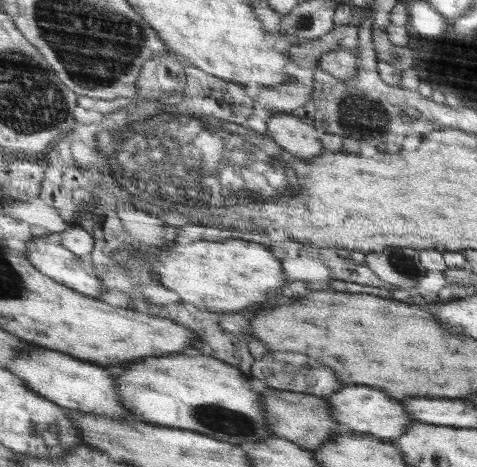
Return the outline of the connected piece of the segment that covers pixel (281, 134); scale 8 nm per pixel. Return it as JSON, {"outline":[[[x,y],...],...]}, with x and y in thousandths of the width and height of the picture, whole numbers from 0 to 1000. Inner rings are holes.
{"outline":[[[583,242],[558,257],[560,285],[579,308],[621,338],[654,343],[683,325],[673,278],[610,242]]]}

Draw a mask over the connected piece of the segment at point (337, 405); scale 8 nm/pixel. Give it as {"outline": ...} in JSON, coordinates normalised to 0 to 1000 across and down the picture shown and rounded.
{"outline":[[[730,827],[683,850],[683,859],[696,869],[696,889],[721,925],[771,927],[803,942],[820,942],[841,936],[860,910],[874,904],[860,893],[845,861],[809,848],[809,839],[801,839],[797,831]]]}

